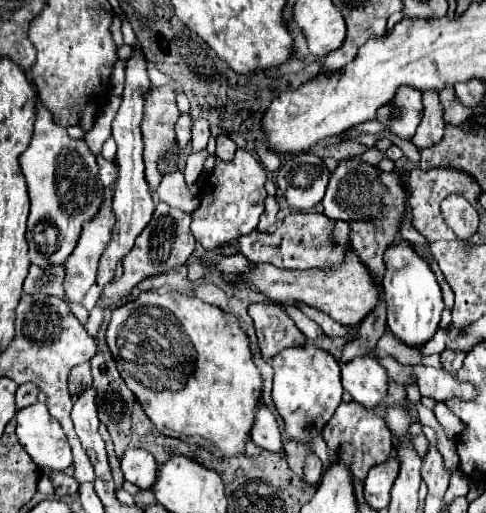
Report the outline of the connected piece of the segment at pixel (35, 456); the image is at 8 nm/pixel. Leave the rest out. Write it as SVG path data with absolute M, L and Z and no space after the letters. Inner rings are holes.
M32 404L18 414L18 440L40 470L64 472L72 466L68 440L44 404Z

